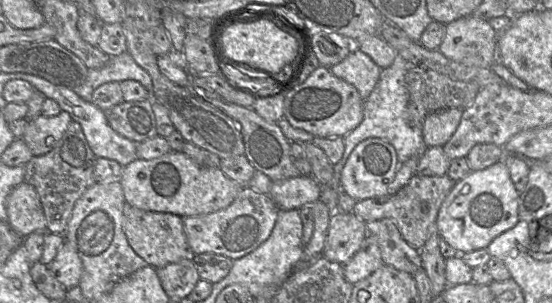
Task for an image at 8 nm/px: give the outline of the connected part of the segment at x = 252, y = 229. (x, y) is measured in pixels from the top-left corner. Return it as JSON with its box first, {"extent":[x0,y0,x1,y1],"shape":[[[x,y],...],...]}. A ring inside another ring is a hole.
{"extent":[182,188,278,260],"shape":[[[242,188],[227,208],[200,216],[182,217],[191,253],[216,253],[236,260],[259,247],[270,236],[275,225],[278,207],[269,195]]]}

